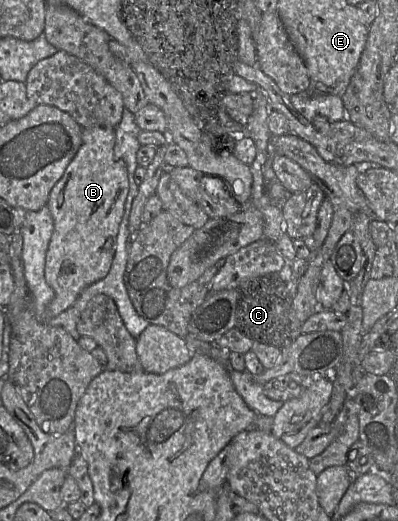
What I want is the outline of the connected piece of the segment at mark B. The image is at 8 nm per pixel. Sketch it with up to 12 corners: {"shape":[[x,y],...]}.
{"shape":[[115,128],[50,192],[51,318],[111,268],[129,192]]}

